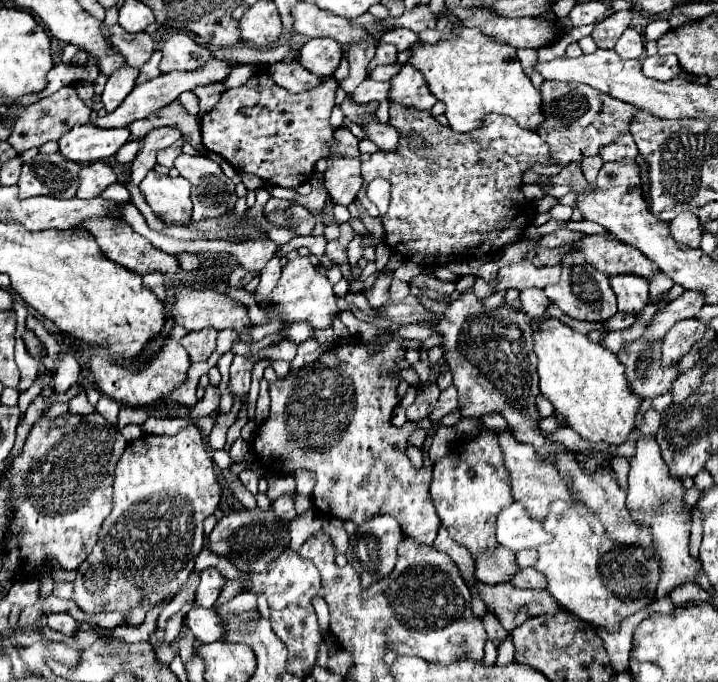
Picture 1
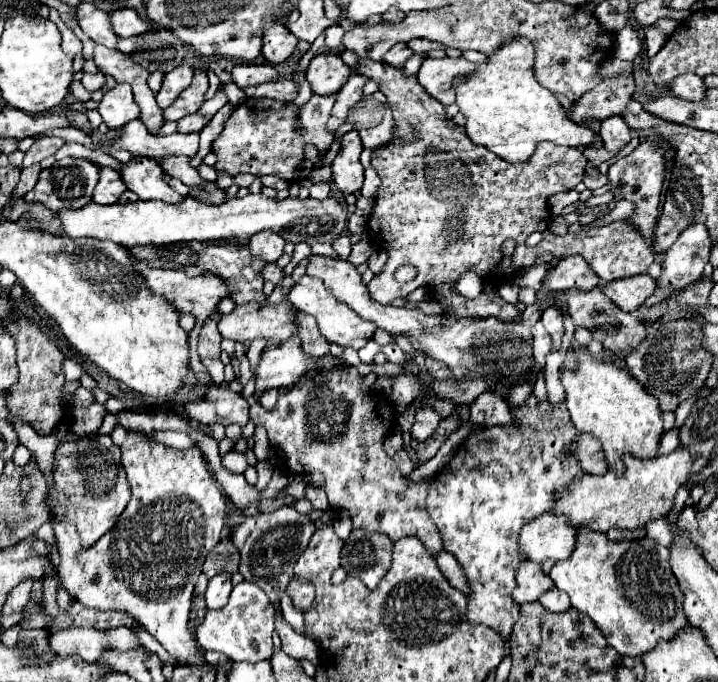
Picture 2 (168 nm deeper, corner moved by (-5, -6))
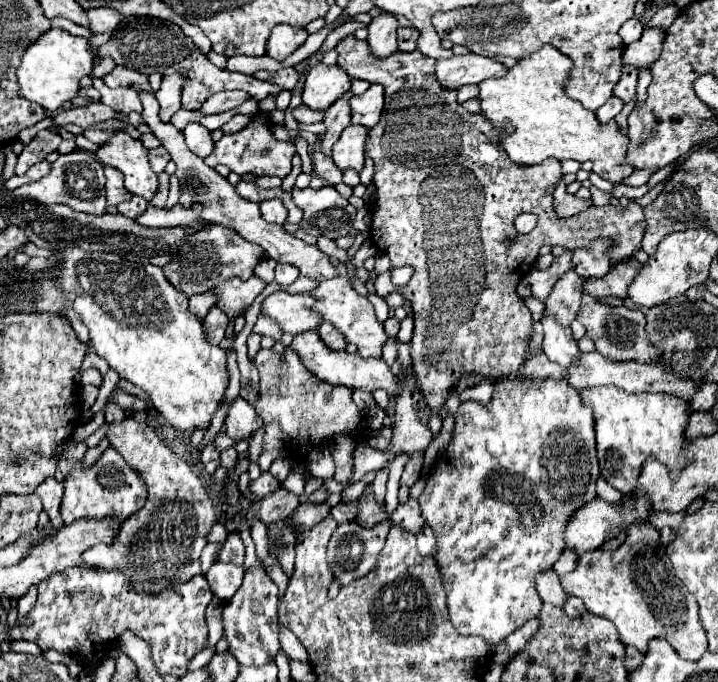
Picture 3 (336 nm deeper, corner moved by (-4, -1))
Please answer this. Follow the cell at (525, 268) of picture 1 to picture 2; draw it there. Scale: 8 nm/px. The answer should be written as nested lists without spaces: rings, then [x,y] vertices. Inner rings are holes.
[[[564,257],[552,269],[548,279],[542,283],[544,289],[554,291],[554,293],[560,293],[564,289],[590,291],[590,287],[598,287],[598,285],[602,285],[602,281],[582,257]]]

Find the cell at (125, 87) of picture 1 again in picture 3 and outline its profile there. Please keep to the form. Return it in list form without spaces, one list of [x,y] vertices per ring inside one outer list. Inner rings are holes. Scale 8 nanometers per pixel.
[[[90,75],[93,81],[93,86],[101,92],[101,102],[111,106],[113,110],[121,112],[121,114],[129,114],[129,112],[141,112],[141,100],[137,98],[137,92],[127,88],[127,86],[119,86],[119,88],[109,88],[103,84],[101,78]]]

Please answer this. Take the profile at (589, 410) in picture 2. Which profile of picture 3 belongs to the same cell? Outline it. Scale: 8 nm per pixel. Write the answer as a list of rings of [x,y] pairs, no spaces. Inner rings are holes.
[[[599,386],[595,390],[581,390],[581,400],[593,408],[597,458],[603,478],[621,494],[629,494],[637,484],[637,474],[645,458],[683,462],[681,444],[687,440],[683,428],[689,420],[687,402],[677,396],[657,392],[627,394],[615,386]]]

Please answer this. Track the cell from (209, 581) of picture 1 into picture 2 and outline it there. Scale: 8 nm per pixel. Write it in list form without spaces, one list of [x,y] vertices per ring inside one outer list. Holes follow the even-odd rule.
[[[220,573],[220,575],[212,577],[210,583],[208,583],[208,589],[206,589],[206,605],[208,605],[208,609],[224,607],[228,603],[230,591],[232,591],[230,573]]]

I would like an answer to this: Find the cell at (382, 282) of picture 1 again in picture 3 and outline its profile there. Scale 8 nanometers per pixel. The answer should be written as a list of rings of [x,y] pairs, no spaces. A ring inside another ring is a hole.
[[[347,36],[343,38],[339,44],[337,44],[337,52],[339,52],[339,58],[337,58],[337,64],[341,68],[345,68],[345,72],[351,76],[351,78],[361,78],[361,80],[367,80],[367,82],[377,82],[385,88],[385,110],[381,114],[381,122],[377,124],[377,128],[369,130],[369,136],[367,136],[367,144],[365,144],[365,154],[371,156],[375,160],[375,176],[373,176],[373,184],[377,188],[377,200],[373,202],[371,206],[371,216],[373,216],[373,222],[371,222],[371,240],[375,244],[377,250],[381,250],[383,254],[389,256],[391,260],[391,266],[413,266],[415,274],[411,278],[411,282],[407,286],[393,286],[391,282],[391,272],[383,272],[377,276],[375,280],[375,292],[385,298],[387,294],[391,292],[399,292],[403,294],[407,300],[413,302],[413,310],[415,310],[415,330],[413,330],[413,346],[411,346],[411,356],[413,356],[413,374],[419,382],[419,388],[423,392],[423,396],[427,398],[427,404],[431,406],[433,412],[439,412],[443,402],[449,398],[449,390],[453,388],[453,382],[457,382],[459,374],[463,372],[477,372],[477,374],[485,374],[485,376],[493,376],[493,378],[499,378],[499,376],[509,376],[513,372],[517,372],[525,360],[525,352],[527,352],[527,346],[531,342],[531,332],[533,332],[533,320],[531,320],[531,312],[529,308],[523,304],[523,300],[517,296],[517,284],[519,280],[527,274],[527,268],[531,268],[537,260],[537,250],[545,244],[549,246],[565,246],[567,250],[575,250],[575,248],[587,248],[591,246],[595,240],[599,238],[611,238],[611,246],[607,250],[607,258],[611,264],[617,264],[617,262],[625,262],[629,258],[633,258],[633,254],[637,250],[641,250],[641,240],[643,240],[643,234],[645,234],[645,214],[643,214],[643,208],[637,204],[637,202],[629,202],[627,208],[623,208],[621,204],[613,206],[613,204],[605,204],[605,206],[599,206],[599,208],[591,208],[591,210],[585,210],[581,214],[575,214],[571,218],[557,218],[555,210],[553,210],[553,192],[556,184],[563,178],[563,172],[561,172],[561,162],[555,160],[555,158],[549,158],[541,164],[535,164],[535,166],[521,166],[521,164],[515,164],[515,162],[509,162],[509,156],[505,154],[505,150],[501,150],[501,146],[497,146],[497,134],[493,134],[493,128],[489,126],[489,122],[485,122],[485,118],[481,118],[481,114],[471,114],[467,112],[459,102],[457,102],[457,96],[453,90],[441,90],[441,86],[437,86],[437,78],[433,78],[433,66],[435,66],[435,60],[433,58],[427,58],[419,52],[395,52],[387,58],[379,58],[379,56],[373,56],[373,52],[369,50],[367,42],[365,40],[357,40],[355,36]],[[519,214],[535,214],[539,216],[537,218],[537,228],[529,234],[519,234],[515,230],[515,218]],[[511,238],[513,240],[513,246],[507,248],[505,246],[505,240]]]

